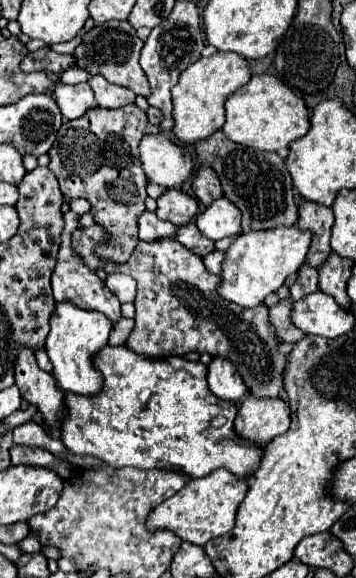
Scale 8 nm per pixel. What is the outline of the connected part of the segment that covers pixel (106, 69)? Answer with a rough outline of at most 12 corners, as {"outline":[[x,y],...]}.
{"outline":[[126,20],[94,26],[76,66],[138,96],[150,84],[138,64],[144,42]]}

